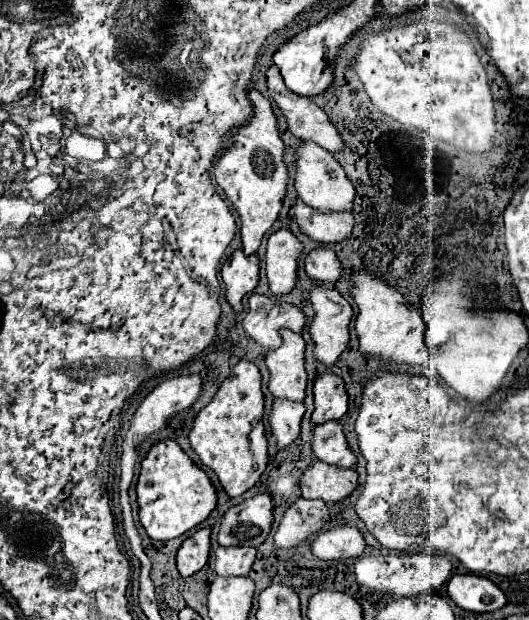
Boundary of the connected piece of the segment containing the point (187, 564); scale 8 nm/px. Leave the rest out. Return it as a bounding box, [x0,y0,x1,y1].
[176,528,210,578]

